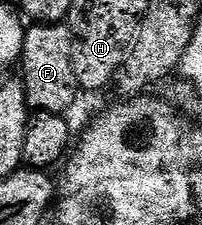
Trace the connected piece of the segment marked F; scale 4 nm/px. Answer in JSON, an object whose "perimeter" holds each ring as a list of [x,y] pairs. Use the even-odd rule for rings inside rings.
{"perimeter":[[[35,23],[24,32],[21,80],[27,92],[27,103],[32,110],[41,113],[68,112],[67,108],[81,93],[71,58],[71,28],[66,23],[45,25]]]}

